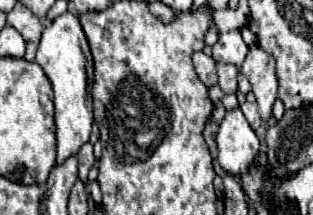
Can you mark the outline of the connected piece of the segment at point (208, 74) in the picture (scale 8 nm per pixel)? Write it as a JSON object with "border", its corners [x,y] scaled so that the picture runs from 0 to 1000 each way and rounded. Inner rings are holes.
{"border":[[[620,242],[613,288],[620,288],[620,316],[626,316],[633,363],[639,363],[658,400],[684,400],[690,372],[696,372],[684,270],[677,270],[677,260],[658,260],[652,242]]]}

